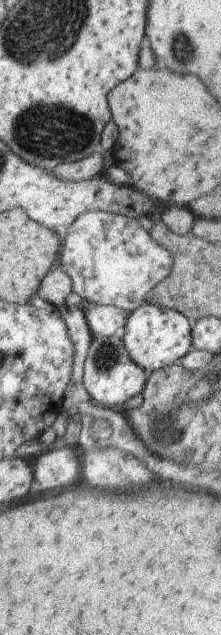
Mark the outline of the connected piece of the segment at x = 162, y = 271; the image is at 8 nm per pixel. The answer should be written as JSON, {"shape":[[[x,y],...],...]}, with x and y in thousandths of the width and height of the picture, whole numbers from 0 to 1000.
{"shape":[[[466,332],[367,335],[271,364],[276,384],[249,414],[317,438],[317,457],[376,472],[502,480],[575,494],[656,474],[656,466],[769,427],[778,402],[674,372],[661,353],[543,337]]]}

